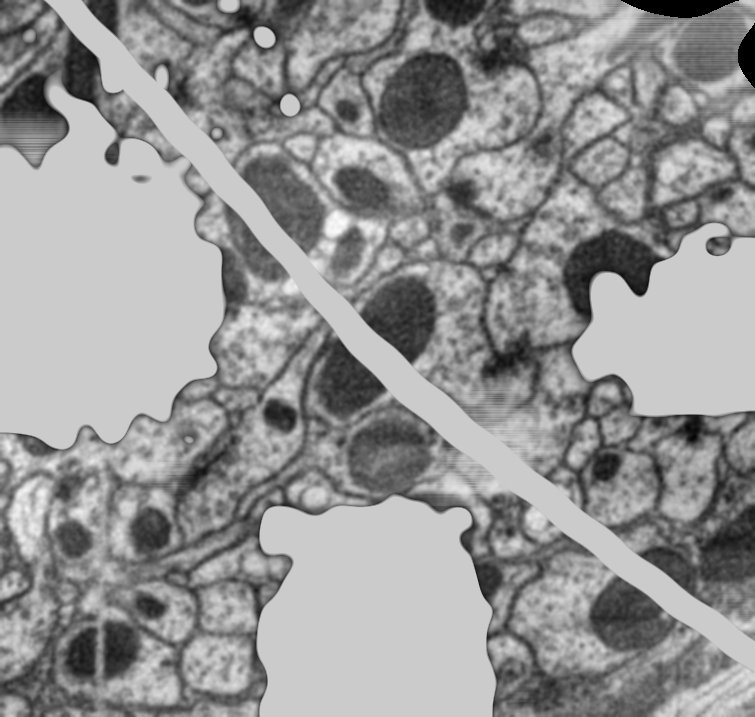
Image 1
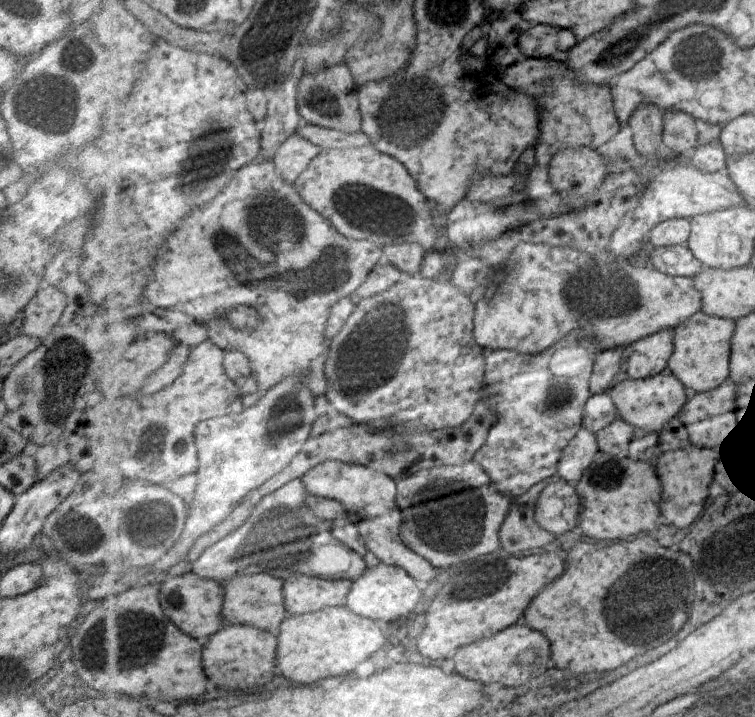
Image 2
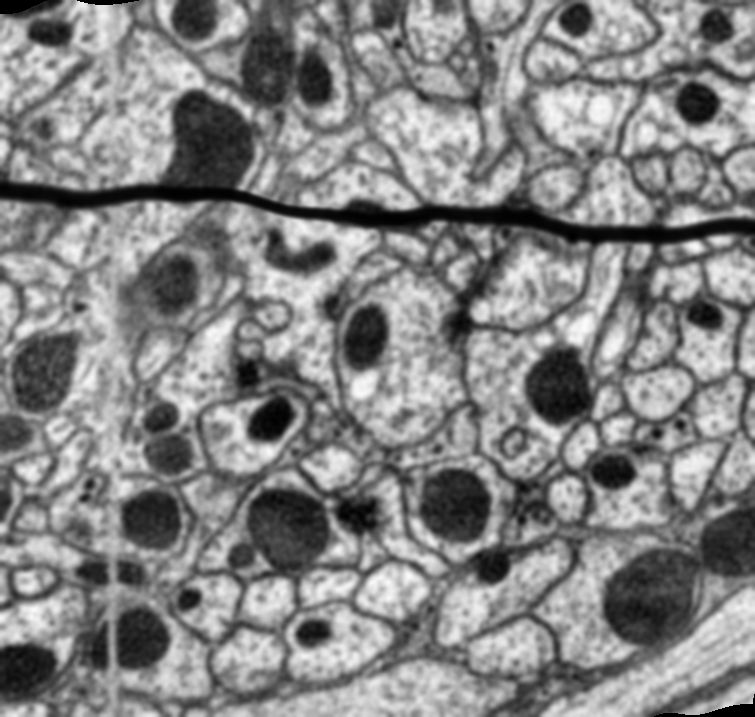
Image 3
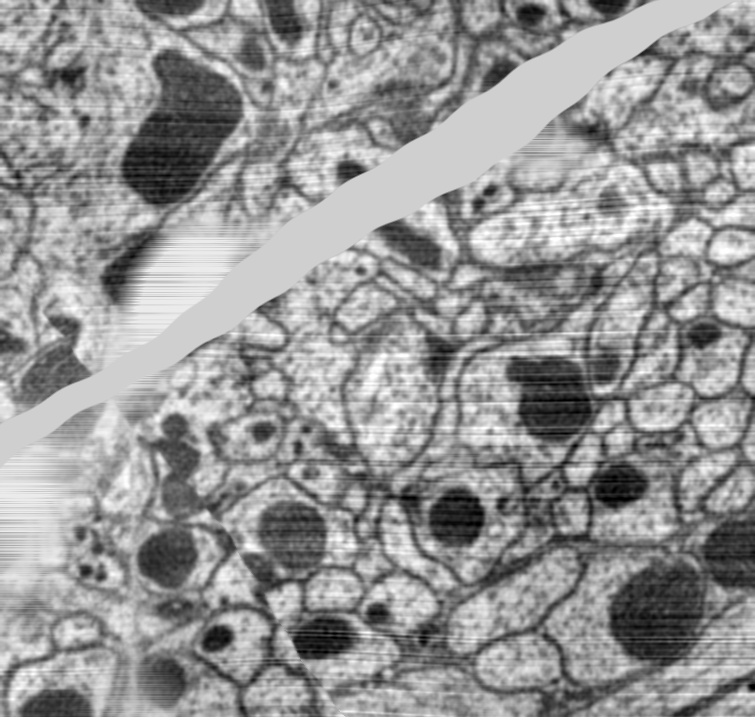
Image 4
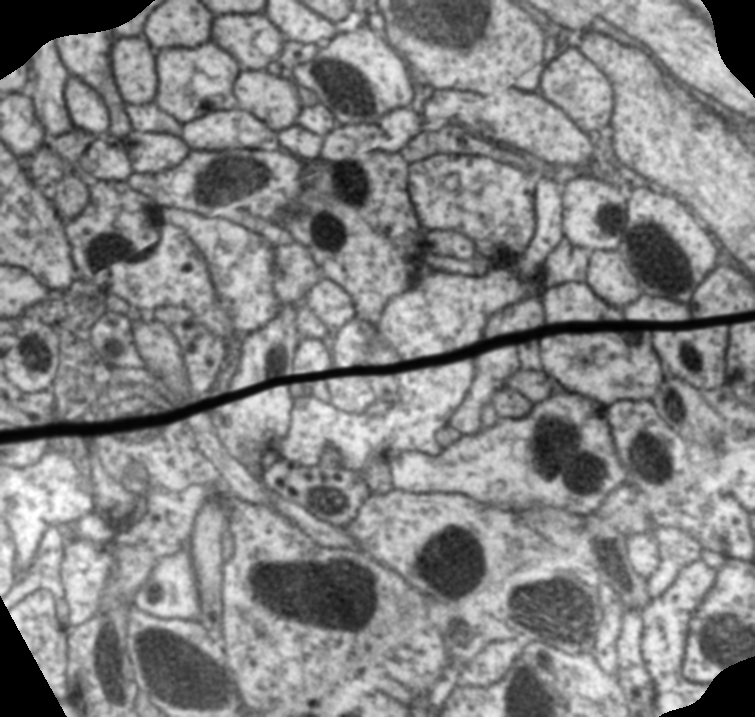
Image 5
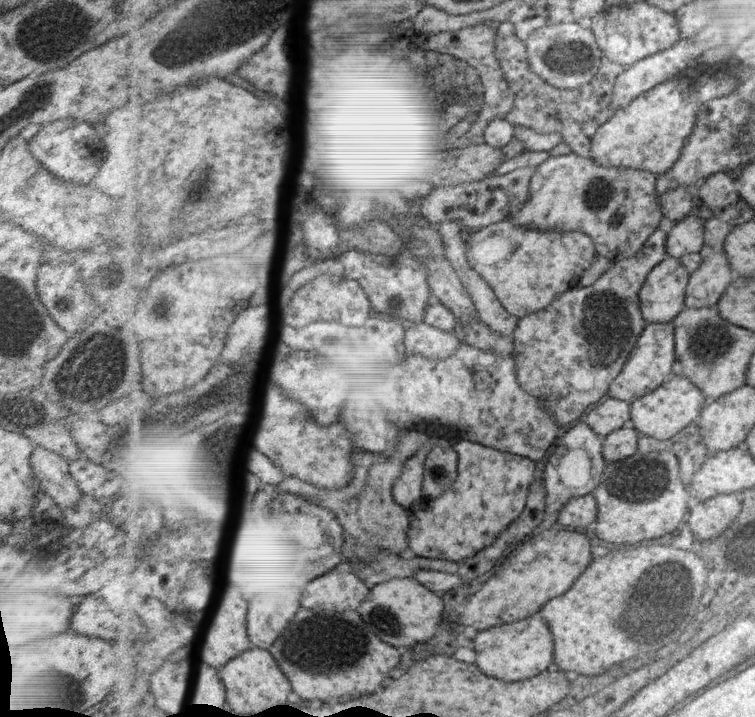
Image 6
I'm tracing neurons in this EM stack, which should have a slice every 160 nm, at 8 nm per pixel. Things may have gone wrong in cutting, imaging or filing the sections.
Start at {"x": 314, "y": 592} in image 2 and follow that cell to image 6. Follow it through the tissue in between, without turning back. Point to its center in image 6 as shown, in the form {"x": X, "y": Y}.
{"x": 336, "y": 592}

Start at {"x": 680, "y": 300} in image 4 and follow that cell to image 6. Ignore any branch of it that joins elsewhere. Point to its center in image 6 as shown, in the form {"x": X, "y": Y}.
{"x": 713, "y": 279}

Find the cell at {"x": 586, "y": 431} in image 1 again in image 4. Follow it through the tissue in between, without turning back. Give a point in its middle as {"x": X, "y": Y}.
{"x": 588, "y": 457}

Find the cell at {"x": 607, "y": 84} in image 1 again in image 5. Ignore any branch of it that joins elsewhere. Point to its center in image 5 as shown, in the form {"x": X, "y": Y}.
{"x": 26, "y": 228}

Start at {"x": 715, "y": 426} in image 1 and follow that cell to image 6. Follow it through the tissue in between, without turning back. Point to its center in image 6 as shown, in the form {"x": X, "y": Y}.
{"x": 726, "y": 423}

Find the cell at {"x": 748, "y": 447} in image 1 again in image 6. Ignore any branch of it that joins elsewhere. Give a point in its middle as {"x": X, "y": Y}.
{"x": 710, "y": 521}

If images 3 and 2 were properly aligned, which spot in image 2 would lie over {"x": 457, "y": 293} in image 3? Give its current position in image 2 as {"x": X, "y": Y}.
{"x": 456, "y": 310}

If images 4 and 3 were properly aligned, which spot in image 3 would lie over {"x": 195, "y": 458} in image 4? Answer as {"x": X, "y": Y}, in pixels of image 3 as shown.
{"x": 200, "y": 448}

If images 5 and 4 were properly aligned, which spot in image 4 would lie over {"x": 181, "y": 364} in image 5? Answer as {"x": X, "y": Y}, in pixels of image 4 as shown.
{"x": 488, "y": 189}

